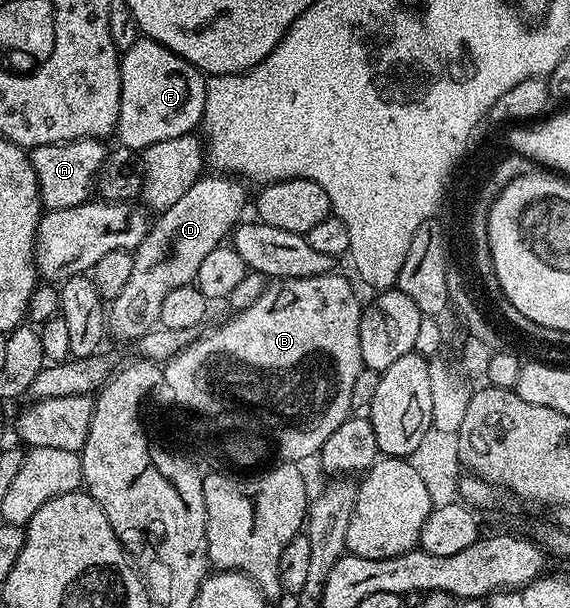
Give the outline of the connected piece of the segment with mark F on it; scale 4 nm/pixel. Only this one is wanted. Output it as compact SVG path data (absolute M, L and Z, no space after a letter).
M139 38L120 56L120 118L116 140L135 154L156 142L189 136L206 113L207 77L160 42Z

